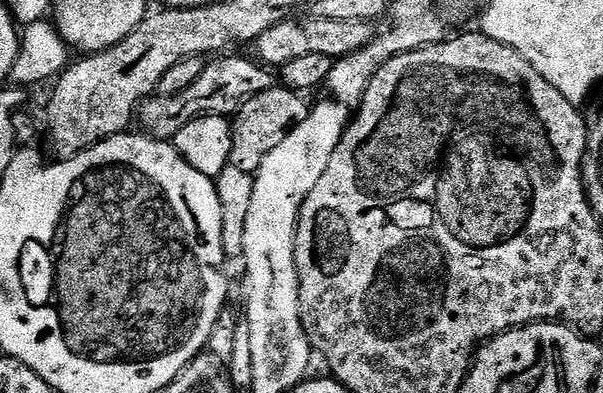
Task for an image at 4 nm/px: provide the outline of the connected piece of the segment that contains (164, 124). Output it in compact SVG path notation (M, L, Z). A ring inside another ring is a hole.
M223 55L212 60L207 69L201 71L199 78L185 91L148 97L137 110L138 124L143 124L142 128L156 139L173 139L183 127L195 118L204 114L230 118L232 115L238 114L241 106L250 97L264 93L266 89L276 88L276 74L274 77L271 74L274 72L268 71L258 60L250 61L247 57L231 56L235 55Z

